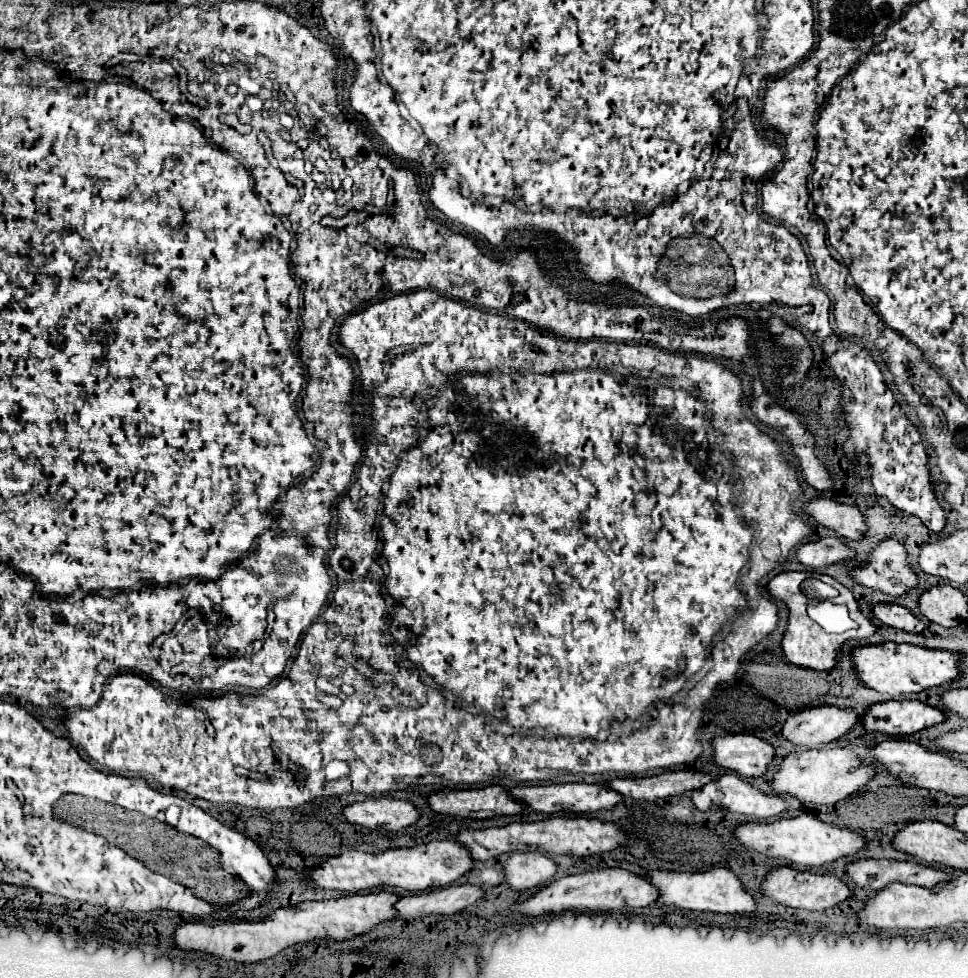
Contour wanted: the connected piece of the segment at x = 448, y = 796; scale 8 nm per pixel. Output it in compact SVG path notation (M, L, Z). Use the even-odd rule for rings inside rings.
M486 786L480 790L450 790L432 792L428 796L428 806L432 812L460 816L460 818L494 818L494 816L514 816L524 806L516 802L506 788Z

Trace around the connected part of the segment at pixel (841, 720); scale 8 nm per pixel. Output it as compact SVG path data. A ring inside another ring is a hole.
M836 706L804 708L784 722L780 734L784 740L796 746L820 748L822 744L846 734L858 722L858 716L860 712L856 710L840 710Z

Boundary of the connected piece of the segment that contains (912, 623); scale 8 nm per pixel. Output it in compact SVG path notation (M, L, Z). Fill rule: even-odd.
M880 602L878 606L874 606L874 616L886 626L900 628L900 630L906 630L906 632L922 632L924 630L924 624L900 604Z

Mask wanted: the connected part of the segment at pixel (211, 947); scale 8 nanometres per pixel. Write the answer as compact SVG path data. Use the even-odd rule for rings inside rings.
M374 892L374 894L348 894L336 900L322 900L322 902L302 902L298 906L286 906L274 910L266 920L260 922L218 922L218 924L204 924L202 920L182 922L174 932L174 944L180 950L196 950L206 952L222 960L236 960L236 962L260 962L272 958L280 950L308 942L314 938L328 938L328 940L350 940L354 936L370 932L382 920L396 918L394 902L398 900L392 892Z

